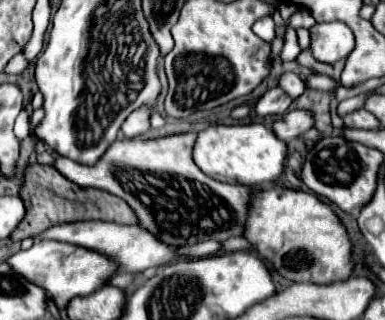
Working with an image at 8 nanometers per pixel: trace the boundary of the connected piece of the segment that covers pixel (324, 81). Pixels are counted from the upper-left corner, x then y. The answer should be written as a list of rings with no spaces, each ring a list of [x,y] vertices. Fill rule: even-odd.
[[[313,74],[309,76],[305,83],[309,89],[317,89],[323,91],[332,91],[341,87],[339,81],[334,81],[329,77],[321,74]]]

